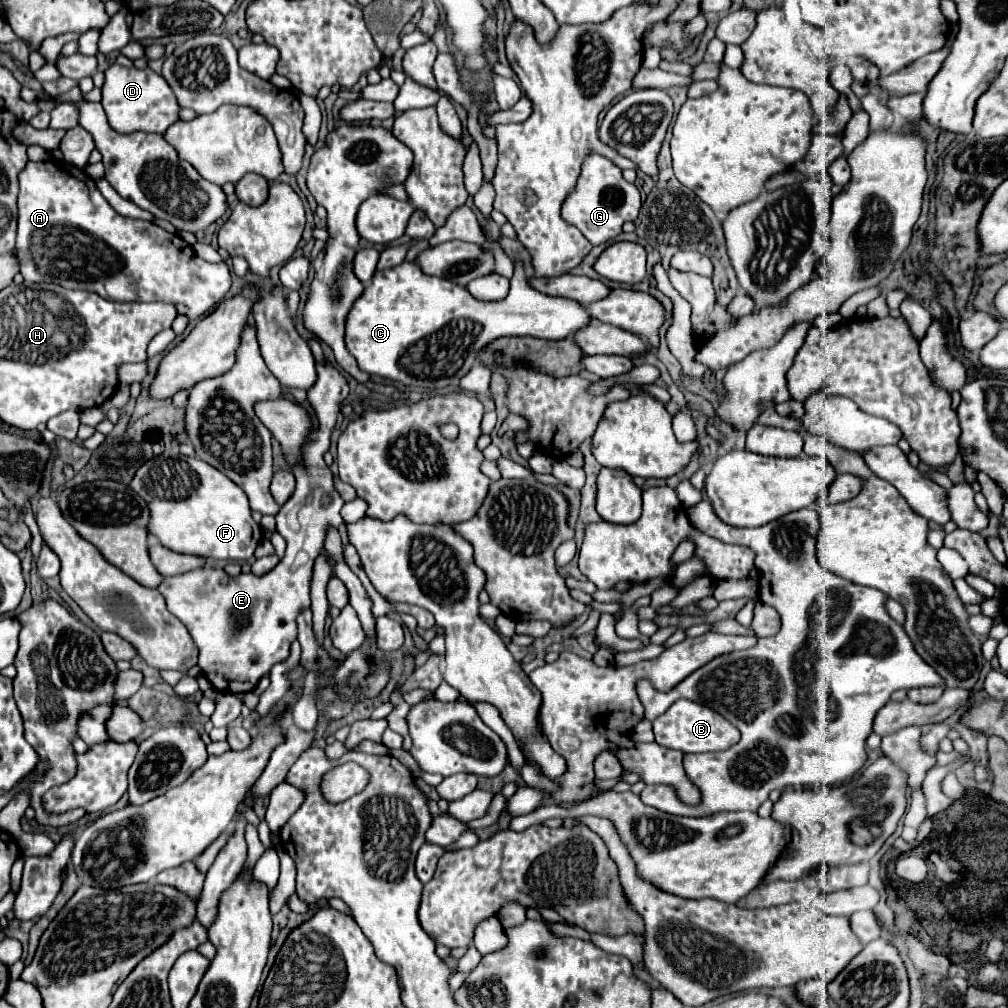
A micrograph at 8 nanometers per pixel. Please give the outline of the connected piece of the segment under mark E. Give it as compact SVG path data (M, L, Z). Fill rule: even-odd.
M317 365L317 373L317 383L307 391L307 401L315 411L317 427L303 445L299 463L293 467L297 487L281 507L281 513L275 517L277 533L287 541L285 557L263 577L255 577L253 573L227 577L223 569L201 567L181 575L165 577L159 585L159 593L165 597L167 611L183 621L183 625L193 635L199 649L197 667L201 667L203 675L215 691L249 693L275 663L289 657L289 645L297 637L297 613L307 609L311 603L309 587L313 577L313 563L323 549L327 529L339 527L343 523L339 511L345 501L335 489L333 473L325 465L323 455L331 447L331 431L337 423L337 415L349 393L349 387L333 365ZM221 681L225 681L227 687L221 687Z

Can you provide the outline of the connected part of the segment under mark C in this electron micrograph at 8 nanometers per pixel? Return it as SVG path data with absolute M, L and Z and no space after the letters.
M411 261L377 271L347 317L345 343L349 353L367 373L389 377L403 385L443 389L451 383L457 385L473 367L477 355L497 337L531 335L559 341L593 323L585 305L539 293L529 285L523 263L515 261L513 265L511 289L501 301L475 299L467 287L427 275Z

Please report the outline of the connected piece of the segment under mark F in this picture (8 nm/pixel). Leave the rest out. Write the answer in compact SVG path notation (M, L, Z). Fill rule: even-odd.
M163 453L141 465L131 487L149 501L151 525L149 531L167 549L177 553L201 555L209 559L249 561L255 547L263 539L261 525L253 521L245 491L229 477L197 457L179 453Z

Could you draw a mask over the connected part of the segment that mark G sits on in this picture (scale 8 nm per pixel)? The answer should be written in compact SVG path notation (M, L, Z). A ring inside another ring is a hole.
M589 155L581 169L577 189L567 197L563 205L563 217L575 225L593 245L615 239L621 233L625 221L635 221L641 209L639 189L627 183L621 175L621 169L601 155Z

